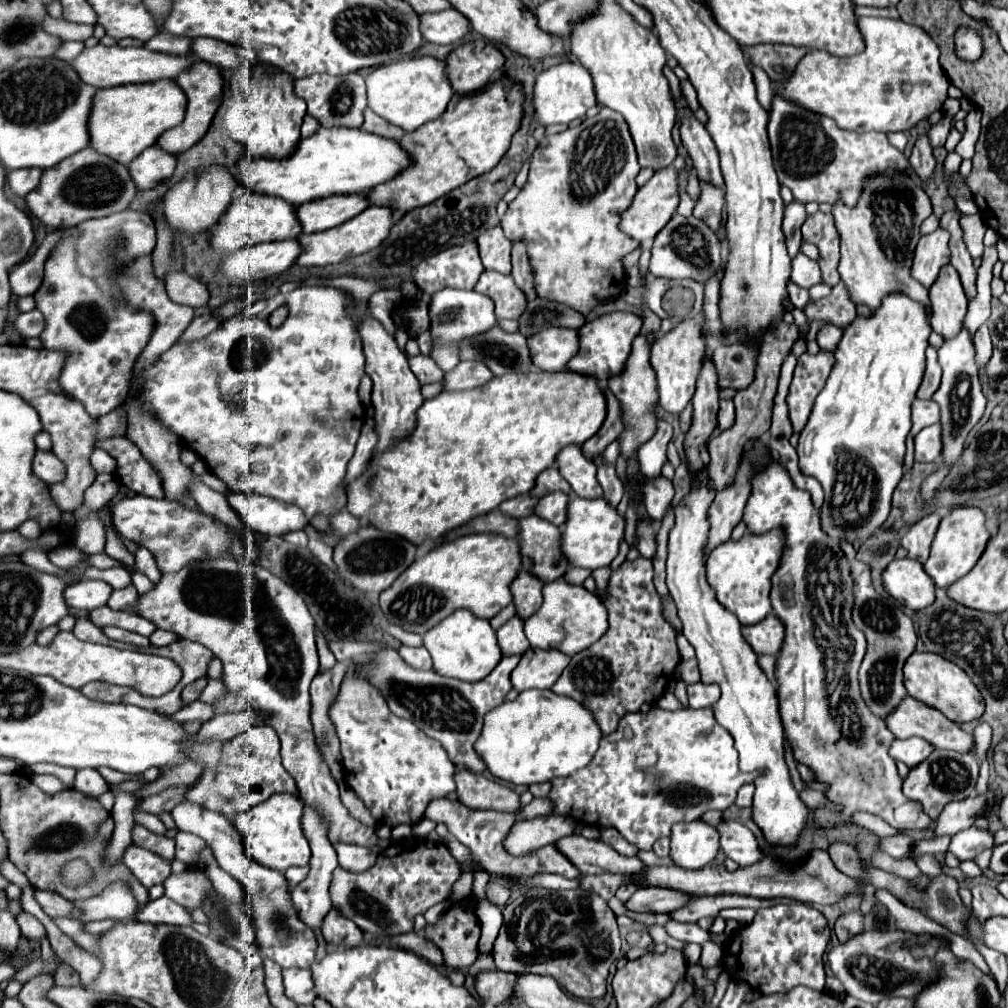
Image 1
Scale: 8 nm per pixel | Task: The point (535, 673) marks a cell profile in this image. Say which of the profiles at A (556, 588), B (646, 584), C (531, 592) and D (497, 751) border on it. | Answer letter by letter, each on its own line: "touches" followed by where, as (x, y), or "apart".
A: touches (551, 648)
B: touches (561, 671)
C: apart
D: touches (536, 688)

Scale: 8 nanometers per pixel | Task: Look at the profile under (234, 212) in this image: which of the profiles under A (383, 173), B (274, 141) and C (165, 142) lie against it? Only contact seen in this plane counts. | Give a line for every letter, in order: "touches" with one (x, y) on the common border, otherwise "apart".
A: touches (272, 195)
B: apart
C: apart

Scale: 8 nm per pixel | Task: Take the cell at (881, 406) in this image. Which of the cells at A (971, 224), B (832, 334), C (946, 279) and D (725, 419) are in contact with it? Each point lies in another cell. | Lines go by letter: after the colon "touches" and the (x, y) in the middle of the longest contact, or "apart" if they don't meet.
A: apart
B: touches (840, 338)
C: touches (930, 324)
D: apart

